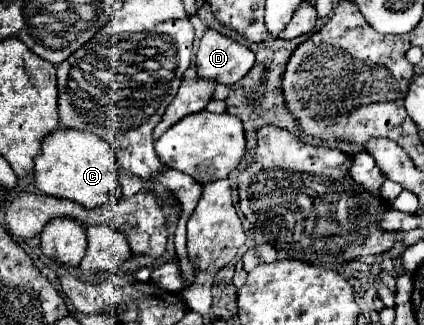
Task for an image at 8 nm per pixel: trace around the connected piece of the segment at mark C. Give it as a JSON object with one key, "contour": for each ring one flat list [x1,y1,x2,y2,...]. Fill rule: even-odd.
{"contour":[[58,128,42,140,42,152,34,162,34,186,54,198,72,200,84,208,96,208,106,202,122,198,122,188,118,182,120,164,114,158,112,148,92,136,90,132,76,132,68,128]]}

